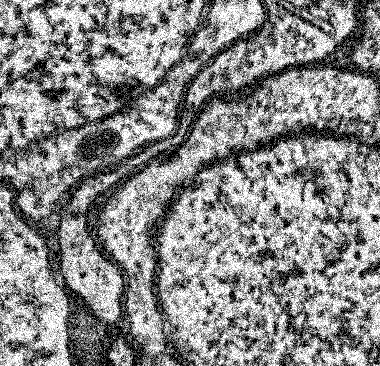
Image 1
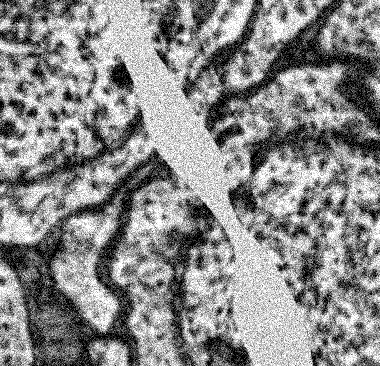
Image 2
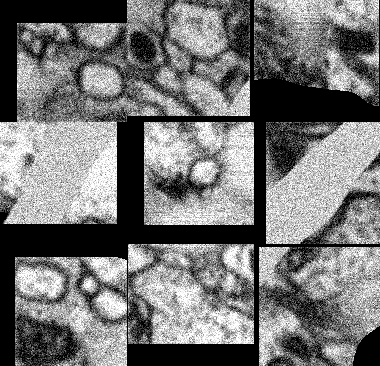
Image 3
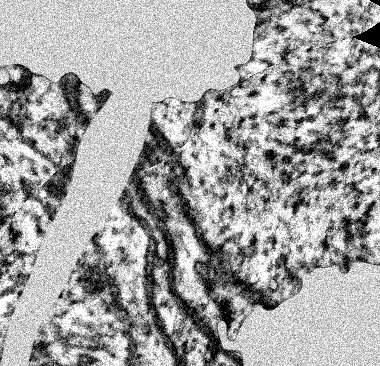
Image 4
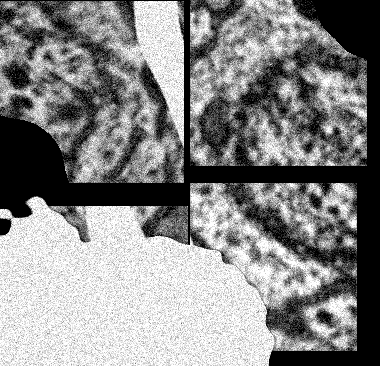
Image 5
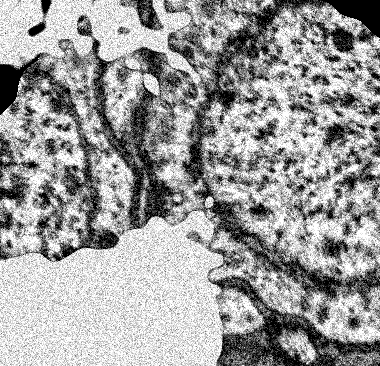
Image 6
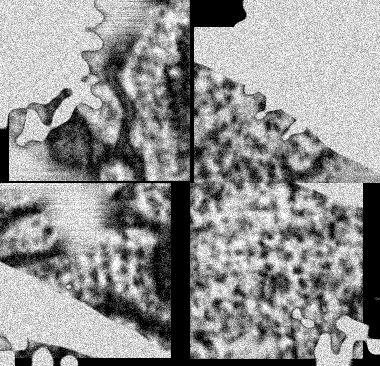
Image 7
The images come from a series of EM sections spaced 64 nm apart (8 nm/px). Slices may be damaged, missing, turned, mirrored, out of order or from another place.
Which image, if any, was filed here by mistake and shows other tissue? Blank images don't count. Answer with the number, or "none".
3

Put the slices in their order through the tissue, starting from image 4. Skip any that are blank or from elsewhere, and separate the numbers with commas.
4, 1, 6, 7, 2, 5

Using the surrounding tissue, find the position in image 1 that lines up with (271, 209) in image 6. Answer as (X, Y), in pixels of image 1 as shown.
(205, 261)

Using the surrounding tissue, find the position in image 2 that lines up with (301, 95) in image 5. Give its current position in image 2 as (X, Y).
(207, 338)

